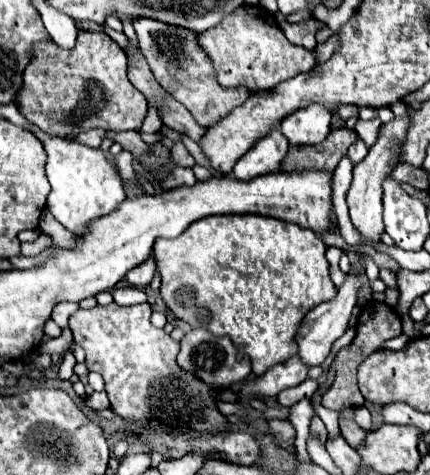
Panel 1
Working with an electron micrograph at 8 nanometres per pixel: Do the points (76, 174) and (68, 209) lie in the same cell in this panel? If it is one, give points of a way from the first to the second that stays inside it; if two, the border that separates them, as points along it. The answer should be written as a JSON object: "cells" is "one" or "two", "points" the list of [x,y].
{"cells":"one","points":[[77,193]]}

